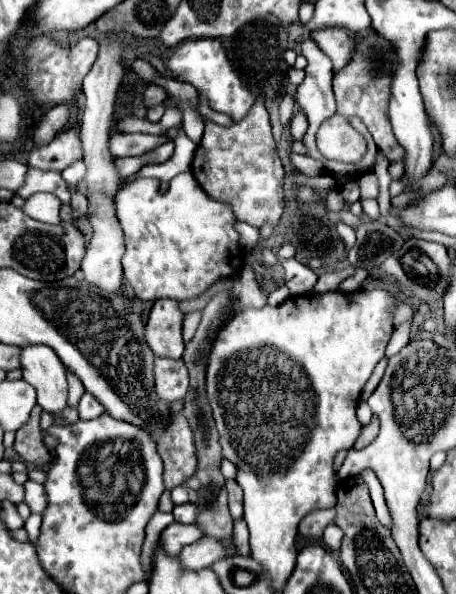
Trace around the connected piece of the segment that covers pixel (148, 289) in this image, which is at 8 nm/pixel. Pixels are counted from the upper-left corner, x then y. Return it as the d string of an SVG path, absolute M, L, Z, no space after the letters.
M190 172L174 176L164 194L162 182L156 178L140 178L124 184L116 194L116 216L124 230L126 244L122 256L124 276L132 284L136 296L144 302L158 298L190 300L208 290L216 280L232 276L240 264L242 248L238 246L238 232L232 228L236 218L230 206L208 198Z

